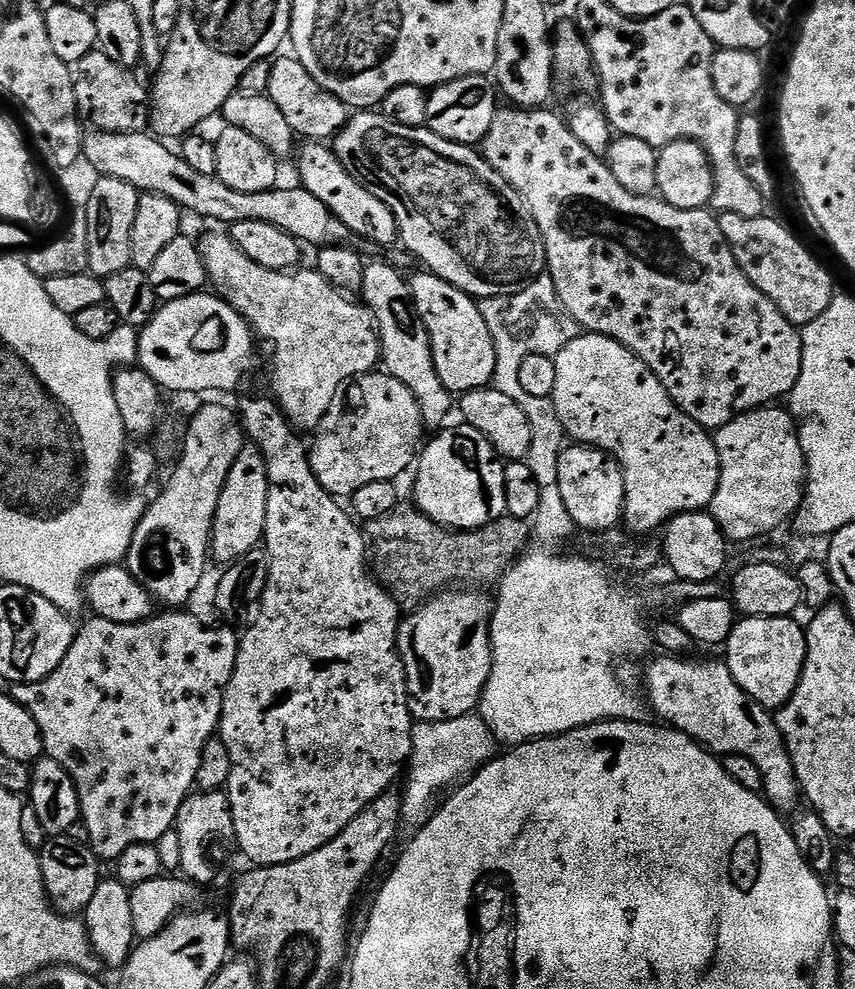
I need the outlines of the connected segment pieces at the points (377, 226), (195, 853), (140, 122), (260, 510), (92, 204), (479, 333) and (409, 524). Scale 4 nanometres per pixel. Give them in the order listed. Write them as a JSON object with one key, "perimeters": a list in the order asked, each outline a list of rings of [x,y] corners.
{"perimeters":[[[[308,142],[304,146],[305,148],[300,152],[299,183],[302,187],[310,190],[310,194],[314,194],[318,202],[326,205],[347,226],[353,237],[361,236],[362,239],[369,240],[372,244],[393,243],[395,245],[400,231],[396,215],[390,210],[390,206],[374,198],[374,194],[370,194],[370,190],[366,190],[362,182],[358,182],[349,174],[342,166],[342,162],[338,162],[335,151],[327,143]]],[[[193,791],[178,810],[174,830],[182,842],[180,872],[197,886],[208,884],[220,872],[220,863],[237,847],[232,807],[227,791]]],[[[93,50],[74,66],[76,110],[81,121],[93,124],[96,132],[130,134],[143,132],[150,124],[150,92],[128,68],[119,64],[115,55]]],[[[245,446],[234,466],[230,466],[226,486],[222,486],[222,498],[218,498],[218,510],[214,510],[210,556],[217,565],[234,564],[261,547],[266,526],[267,497],[268,471],[264,456],[259,448]]],[[[100,176],[97,183],[90,188],[87,199],[88,272],[91,275],[107,278],[118,274],[118,270],[133,267],[130,234],[134,230],[134,218],[141,195],[139,188],[113,176]]],[[[420,270],[416,277],[411,277],[410,287],[416,314],[430,338],[434,370],[438,370],[442,386],[453,394],[489,387],[496,378],[496,351],[490,326],[486,318],[482,318],[479,303],[461,288],[427,270]]],[[[401,502],[386,514],[386,518],[366,524],[371,571],[404,610],[415,609],[429,596],[449,586],[495,585],[529,547],[528,536],[530,540],[529,521],[507,514],[481,528],[446,528],[431,520],[412,502]]]]}

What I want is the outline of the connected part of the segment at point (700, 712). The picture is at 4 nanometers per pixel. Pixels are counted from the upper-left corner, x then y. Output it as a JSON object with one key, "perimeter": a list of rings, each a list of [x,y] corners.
{"perimeter":[[[667,654],[661,655],[659,657],[661,660],[656,660],[648,668],[648,700],[647,703],[650,705],[652,703],[652,708],[661,716],[659,719],[663,721],[665,725],[671,726],[678,732],[684,732],[691,740],[695,740],[704,745],[709,752],[713,754],[719,754],[721,757],[729,756],[730,754],[742,754],[746,758],[750,758],[750,762],[754,762],[754,766],[758,766],[758,770],[762,770],[762,782],[764,783],[763,795],[767,797],[773,808],[777,810],[785,810],[792,803],[795,802],[796,796],[801,795],[800,785],[796,783],[796,775],[794,774],[794,766],[792,765],[792,759],[788,753],[788,747],[786,742],[782,738],[782,734],[778,730],[776,721],[774,719],[773,713],[769,709],[761,706],[756,700],[752,700],[749,696],[742,691],[738,686],[738,682],[734,682],[734,678],[730,674],[727,663],[723,659],[720,660],[688,660],[692,658],[681,658],[680,656],[670,656]]]}

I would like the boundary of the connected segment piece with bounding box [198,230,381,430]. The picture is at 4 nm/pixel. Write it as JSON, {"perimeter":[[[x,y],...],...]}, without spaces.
{"perimeter":[[[216,231],[220,232],[212,232],[209,236],[199,237],[198,240],[211,291],[227,300],[234,310],[238,310],[238,314],[244,316],[257,341],[263,344],[264,340],[265,348],[263,344],[262,352],[272,356],[272,361],[268,364],[269,370],[272,371],[270,392],[284,415],[297,429],[319,429],[320,419],[327,414],[332,399],[340,392],[340,387],[342,392],[349,382],[373,371],[381,363],[380,333],[376,331],[376,321],[372,319],[367,307],[359,303],[356,305],[348,297],[351,295],[347,291],[326,282],[320,272],[311,267],[292,271],[267,268],[250,259],[232,241],[227,231]]]}

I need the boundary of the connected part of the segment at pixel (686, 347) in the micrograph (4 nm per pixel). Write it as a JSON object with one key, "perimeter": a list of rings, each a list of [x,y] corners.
{"perimeter":[[[519,106],[501,107],[497,111],[494,122],[482,142],[482,155],[484,160],[502,178],[506,178],[508,185],[524,199],[525,204],[532,210],[532,217],[540,231],[544,243],[544,260],[546,261],[546,274],[554,282],[554,290],[562,302],[562,306],[573,316],[585,333],[598,336],[608,336],[618,341],[622,346],[631,350],[639,360],[646,362],[650,370],[666,386],[666,394],[670,394],[672,401],[679,406],[694,422],[709,430],[726,426],[741,412],[750,412],[754,408],[771,405],[779,396],[787,397],[793,386],[798,382],[798,374],[802,370],[802,342],[801,329],[788,321],[780,313],[778,306],[746,278],[742,266],[734,258],[726,238],[722,234],[719,219],[708,208],[698,210],[678,210],[670,206],[665,200],[655,195],[639,196],[630,194],[630,190],[622,190],[618,178],[608,169],[607,163],[601,157],[595,156],[574,136],[568,128],[568,121],[558,111],[525,110]]]}

